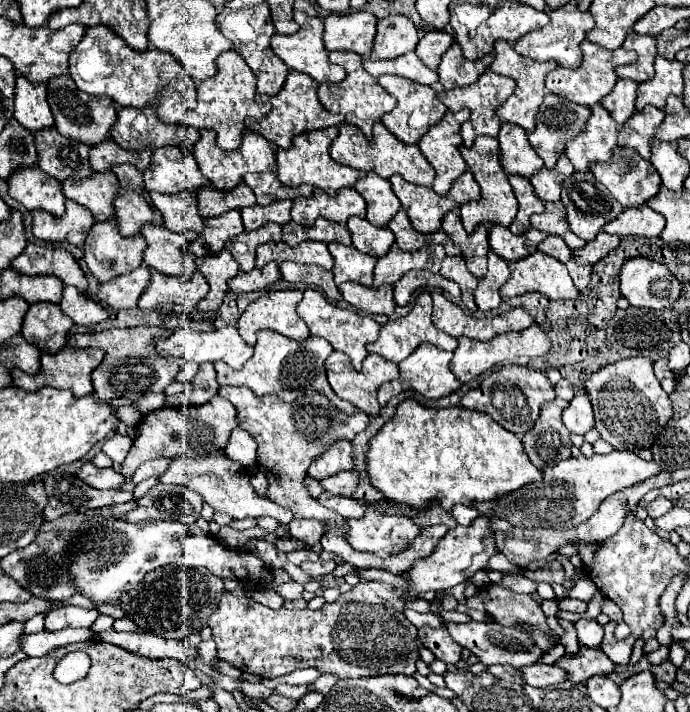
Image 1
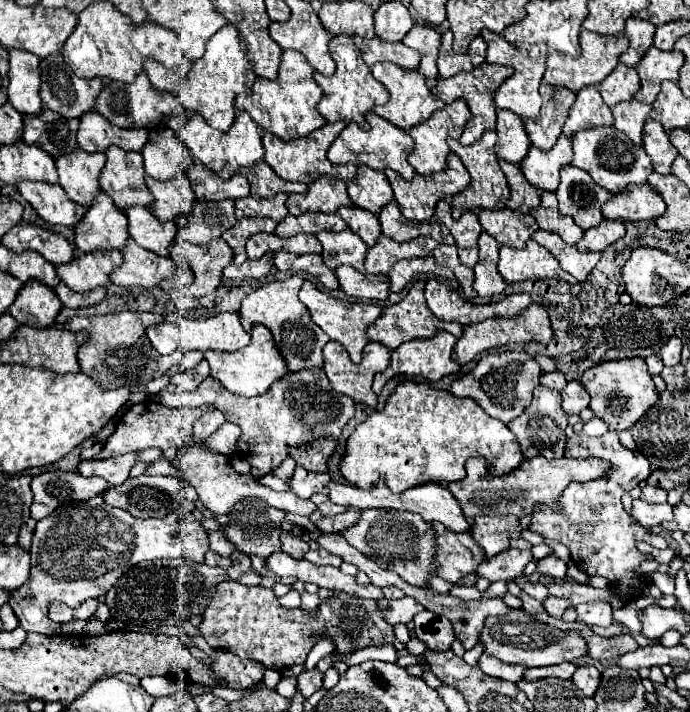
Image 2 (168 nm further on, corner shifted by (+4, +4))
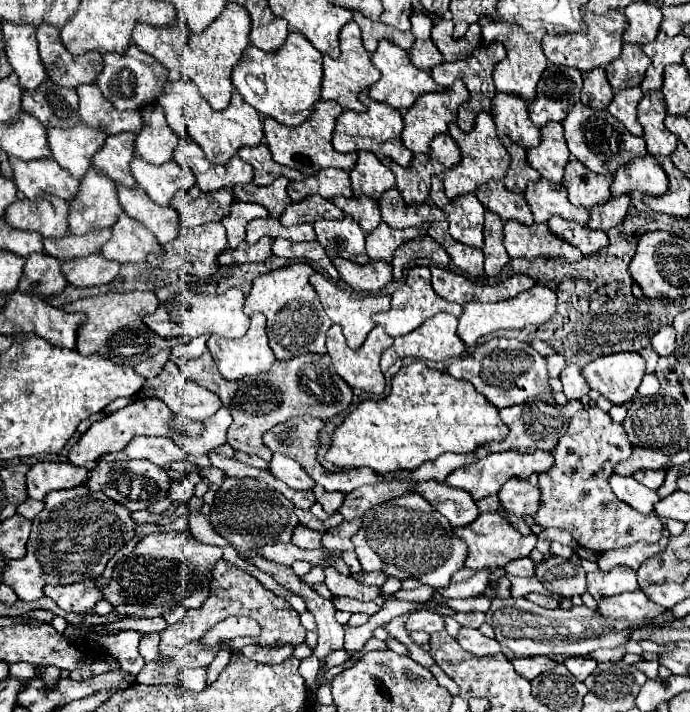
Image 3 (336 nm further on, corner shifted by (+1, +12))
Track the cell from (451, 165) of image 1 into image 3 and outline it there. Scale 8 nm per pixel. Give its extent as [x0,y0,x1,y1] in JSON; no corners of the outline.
[401,80,469,154]

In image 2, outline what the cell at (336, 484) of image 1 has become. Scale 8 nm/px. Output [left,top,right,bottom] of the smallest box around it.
[288,466,330,498]

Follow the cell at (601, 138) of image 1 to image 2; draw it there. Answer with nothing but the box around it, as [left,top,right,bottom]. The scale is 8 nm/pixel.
[564,86,612,138]

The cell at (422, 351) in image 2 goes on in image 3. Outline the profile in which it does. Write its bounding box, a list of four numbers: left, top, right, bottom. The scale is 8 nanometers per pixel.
[381,314,467,372]

